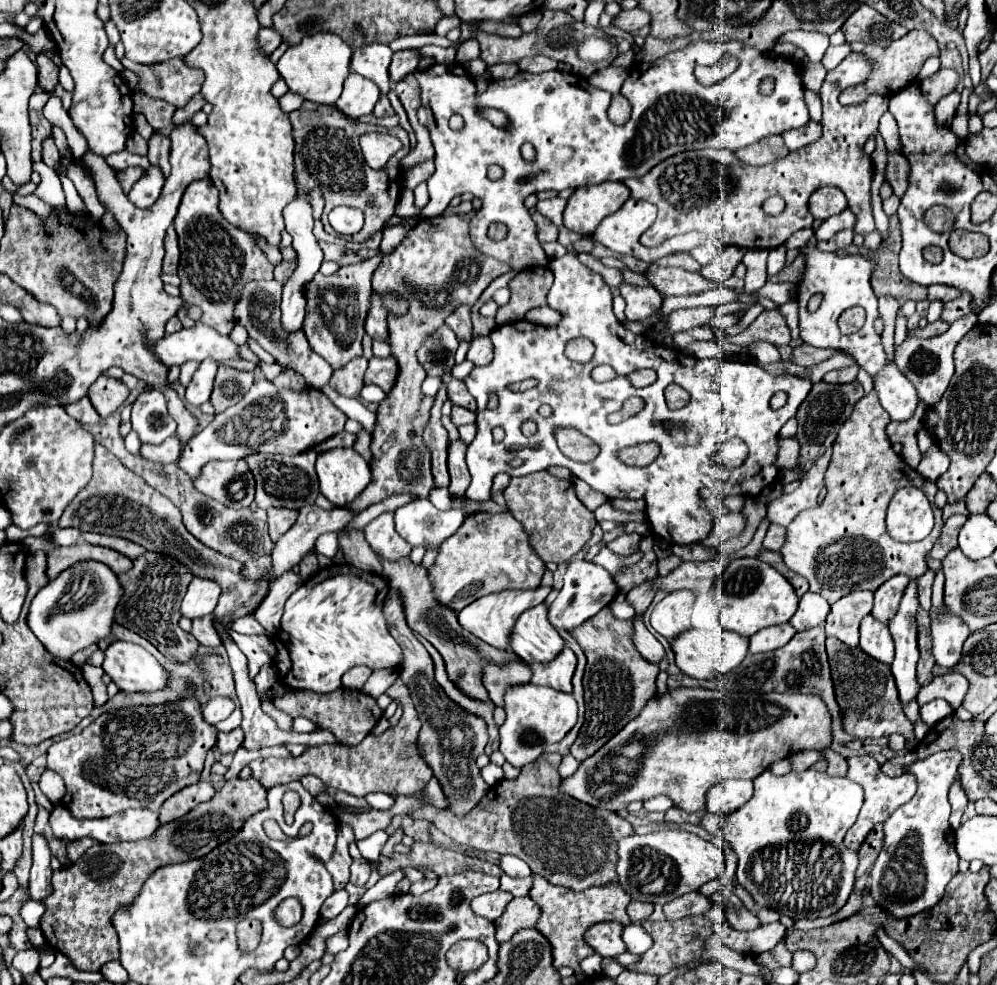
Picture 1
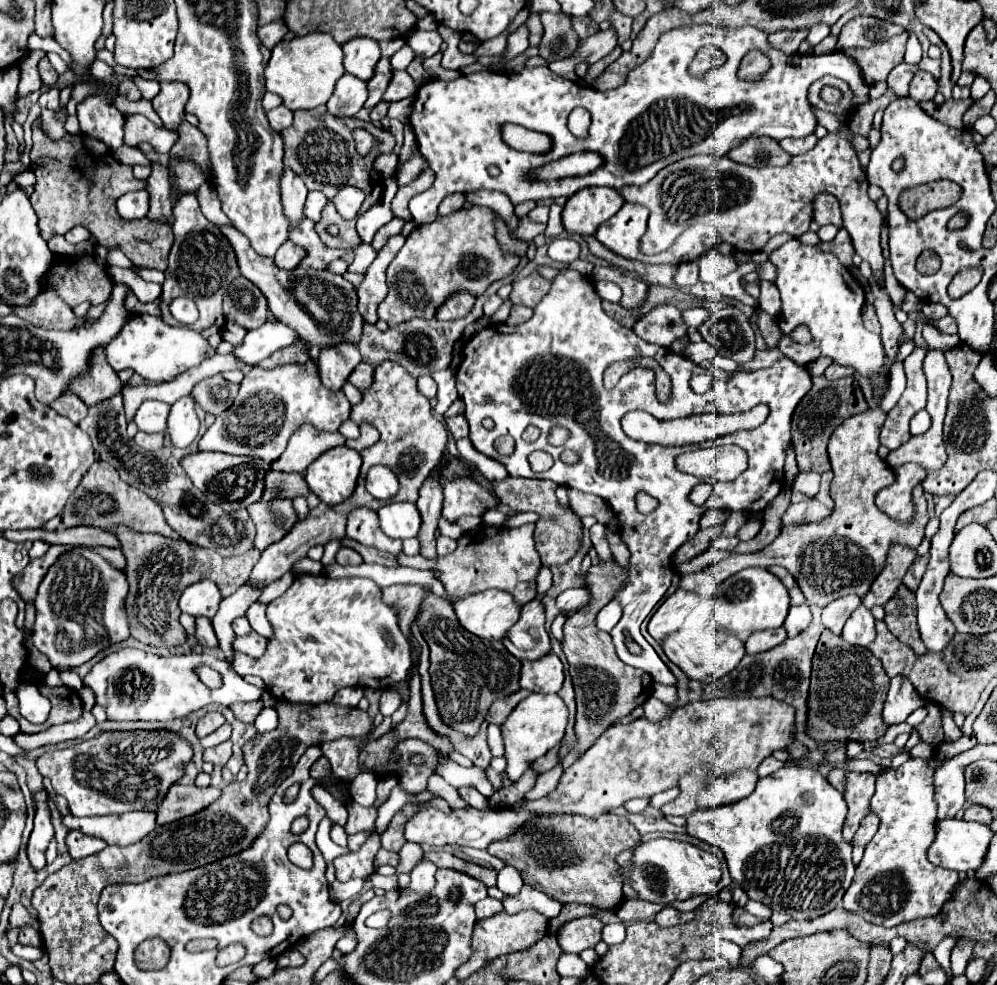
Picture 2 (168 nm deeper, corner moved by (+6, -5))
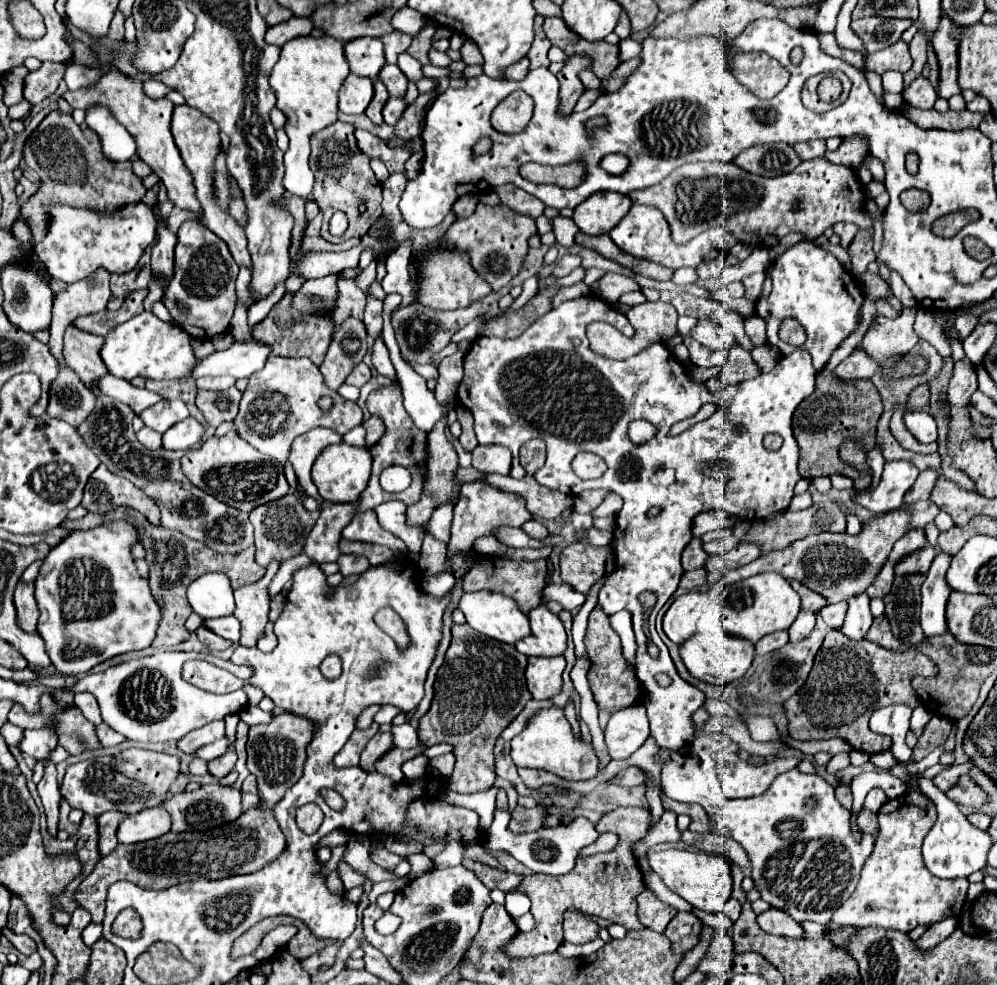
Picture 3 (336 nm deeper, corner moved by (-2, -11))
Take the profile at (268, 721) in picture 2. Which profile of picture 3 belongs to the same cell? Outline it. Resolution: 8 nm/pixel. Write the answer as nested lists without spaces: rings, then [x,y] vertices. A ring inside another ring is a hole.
[[[247,706],[247,708],[239,714],[239,718],[241,718],[245,724],[249,724],[249,726],[267,724],[267,720],[273,718],[273,712],[263,712],[263,710],[259,710],[257,706]]]

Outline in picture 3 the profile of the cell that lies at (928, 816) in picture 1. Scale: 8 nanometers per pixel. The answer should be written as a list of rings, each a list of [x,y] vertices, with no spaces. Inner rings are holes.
[[[911,790],[911,792],[905,792],[903,796],[899,796],[895,800],[887,800],[887,804],[881,806],[877,816],[879,816],[879,830],[881,832],[877,836],[875,848],[865,862],[859,886],[855,888],[853,896],[849,896],[849,900],[845,904],[841,904],[841,908],[833,914],[833,924],[857,926],[857,928],[881,926],[887,930],[911,932],[917,926],[933,926],[935,922],[941,922],[949,916],[959,916],[963,910],[965,898],[967,898],[967,886],[969,886],[967,878],[943,880],[943,878],[933,876],[927,870],[927,866],[923,864],[921,846],[923,846],[923,838],[929,834],[929,830],[933,828],[933,824],[937,820],[935,804],[923,792]]]

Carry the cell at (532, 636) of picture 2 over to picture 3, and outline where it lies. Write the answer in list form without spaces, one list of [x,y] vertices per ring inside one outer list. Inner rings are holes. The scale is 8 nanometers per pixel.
[[[545,606],[529,612],[531,634],[521,638],[515,648],[525,656],[559,656],[567,648],[567,634],[557,618]]]

